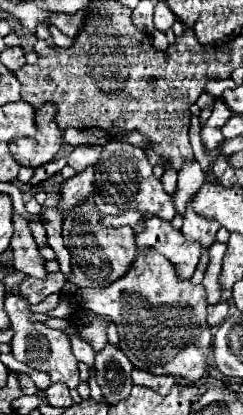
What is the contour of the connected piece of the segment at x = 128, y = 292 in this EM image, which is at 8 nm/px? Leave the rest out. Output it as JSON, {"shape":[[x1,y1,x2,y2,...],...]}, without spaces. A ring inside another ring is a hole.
{"shape":[[157,251,137,257,131,269,115,283,79,289,77,301,93,313,107,313,119,331,119,345,135,369,153,375,173,375,187,385,197,383,209,367,213,333,205,321,205,289,179,281,173,265]]}

